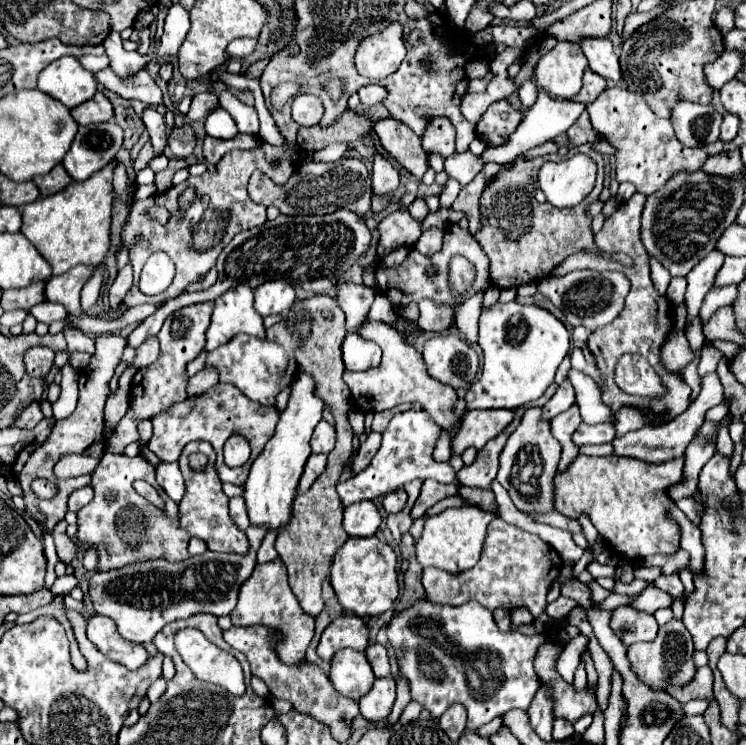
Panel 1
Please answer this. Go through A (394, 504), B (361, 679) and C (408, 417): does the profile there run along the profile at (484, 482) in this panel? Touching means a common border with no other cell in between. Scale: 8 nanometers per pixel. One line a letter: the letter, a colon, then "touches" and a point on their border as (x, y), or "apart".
A: apart
B: apart
C: touches (457, 480)

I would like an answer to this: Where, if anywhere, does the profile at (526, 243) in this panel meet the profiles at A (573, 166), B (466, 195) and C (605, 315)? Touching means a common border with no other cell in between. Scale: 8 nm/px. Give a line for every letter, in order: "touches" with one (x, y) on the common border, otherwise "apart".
A: touches (587, 194)
B: touches (479, 210)
C: touches (545, 278)

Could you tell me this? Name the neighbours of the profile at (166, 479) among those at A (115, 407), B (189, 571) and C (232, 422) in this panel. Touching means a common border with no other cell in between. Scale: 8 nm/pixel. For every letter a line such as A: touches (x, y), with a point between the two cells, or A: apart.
A: apart
B: apart
C: touches (169, 462)

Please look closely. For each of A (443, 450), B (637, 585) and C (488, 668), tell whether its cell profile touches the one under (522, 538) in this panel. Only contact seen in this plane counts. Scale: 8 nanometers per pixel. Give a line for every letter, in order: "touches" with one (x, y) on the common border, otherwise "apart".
A: apart
B: apart
C: touches (461, 604)

